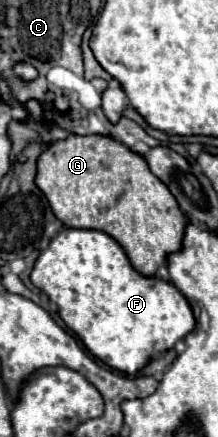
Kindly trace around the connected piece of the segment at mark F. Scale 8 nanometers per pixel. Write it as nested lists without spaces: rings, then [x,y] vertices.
[[[96,229],[60,231],[38,257],[30,279],[34,287],[42,289],[50,301],[58,305],[58,313],[68,329],[72,329],[82,339],[94,357],[128,375],[136,375],[152,359],[154,351],[172,349],[178,339],[186,337],[196,327],[194,311],[174,283],[138,273],[128,261],[124,249],[110,235]]]

